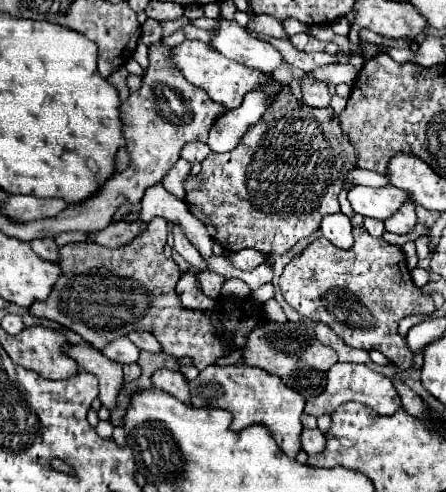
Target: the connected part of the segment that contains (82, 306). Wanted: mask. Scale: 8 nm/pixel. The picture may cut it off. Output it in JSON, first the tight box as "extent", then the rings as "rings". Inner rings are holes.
{"extent":[29,217,265,369],"rings":[[[155,217],[147,223],[145,235],[139,235],[127,247],[107,249],[93,241],[63,245],[59,249],[61,261],[57,263],[63,273],[47,303],[33,303],[29,313],[75,331],[95,349],[103,349],[113,339],[125,337],[131,331],[149,331],[167,355],[191,357],[197,369],[205,369],[219,357],[243,349],[247,335],[265,321],[263,309],[253,305],[249,297],[219,297],[217,307],[207,311],[207,315],[191,315],[175,293],[181,271],[173,259],[163,255],[165,243],[167,221]],[[211,315],[219,315],[221,329],[211,323]],[[223,343],[227,351],[223,351]]]}

